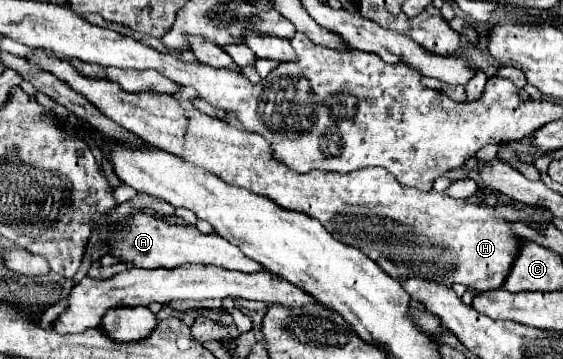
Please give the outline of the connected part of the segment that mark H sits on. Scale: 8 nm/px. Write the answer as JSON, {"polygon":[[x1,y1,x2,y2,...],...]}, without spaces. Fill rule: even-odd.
{"polygon":[[48,51,32,53,26,59,68,83,74,91,92,101,108,119,154,147,166,149,168,153,214,173,228,185,244,187,276,201,280,207,318,219,328,233,342,243,362,249,384,273,400,281,420,277,448,287,462,283,468,289,478,291,498,289,516,257,516,235,508,229,506,221,534,221,528,213,516,211,510,205,468,205,434,191,422,193,412,187,402,187,380,167,366,167,346,175,316,169,298,173,280,161,272,161,264,137,252,135,228,121,208,117,194,109,190,101,178,101,172,95,160,93,128,93,106,79,82,77,70,63,60,61]]}

